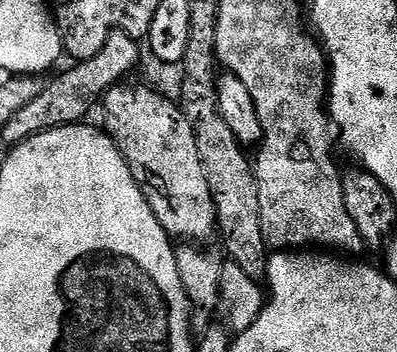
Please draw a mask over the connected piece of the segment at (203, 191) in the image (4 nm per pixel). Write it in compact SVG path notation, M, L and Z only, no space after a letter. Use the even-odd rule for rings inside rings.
M117 85L111 87L109 91L104 92L102 96L102 107L104 103L104 123L103 130L108 132L108 136L116 142L116 147L122 153L122 157L126 161L126 165L130 169L130 173L134 177L134 181L142 189L142 193L146 197L146 201L150 205L150 209L154 213L154 217L158 217L158 225L162 225L162 229L168 234L168 238L173 241L187 241L192 245L207 244L207 239L217 234L216 225L216 206L214 205L214 197L210 193L210 184L206 182L206 173L202 170L202 157L198 157L198 141L194 137L194 129L190 125L190 121L186 121L186 117L180 112L179 106L175 102L172 103L168 99L163 99L156 91L151 91L148 87L124 87L125 85Z

